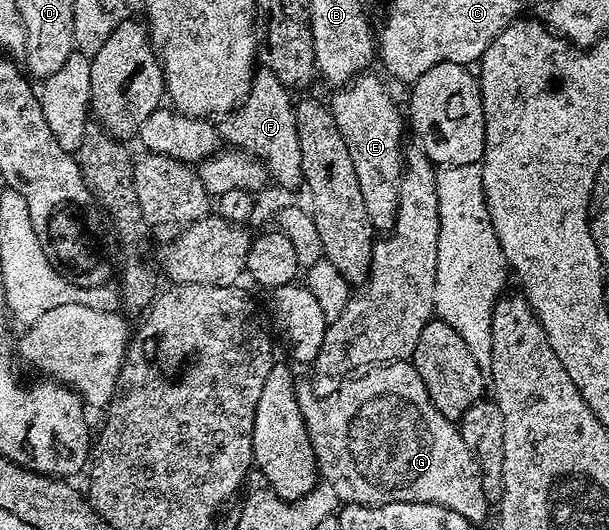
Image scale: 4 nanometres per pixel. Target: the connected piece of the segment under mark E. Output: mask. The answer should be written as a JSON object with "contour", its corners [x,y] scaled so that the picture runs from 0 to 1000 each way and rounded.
{"contour":[[[608,142],[583,143],[576,157],[557,164],[550,172],[555,175],[539,189],[539,202],[545,223],[552,223],[558,260],[565,260],[565,275],[571,275],[571,298],[578,298],[578,313],[585,313],[585,336],[591,336],[591,358],[598,366],[598,389],[604,394],[604,411],[612,419],[616,432],[639,434],[647,428],[647,413],[654,402],[654,368],[663,308],[663,277],[660,279],[663,211],[662,206],[660,211],[654,206],[654,196],[640,183],[639,170],[617,145]]]}

